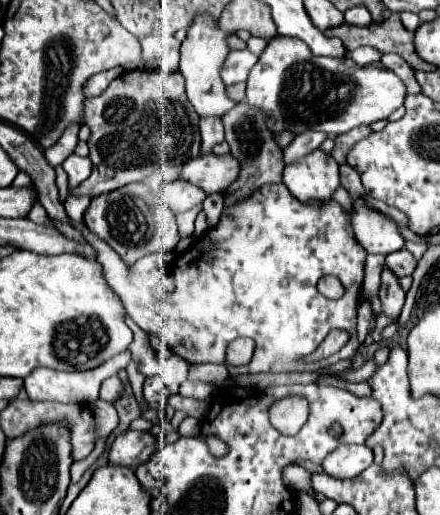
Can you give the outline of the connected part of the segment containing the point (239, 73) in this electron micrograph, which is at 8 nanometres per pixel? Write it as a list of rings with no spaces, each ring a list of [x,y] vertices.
[[[249,49],[243,51],[233,51],[229,53],[223,69],[221,69],[221,79],[225,85],[235,85],[235,83],[245,83],[249,77],[249,71],[257,63],[257,55],[253,55]]]

